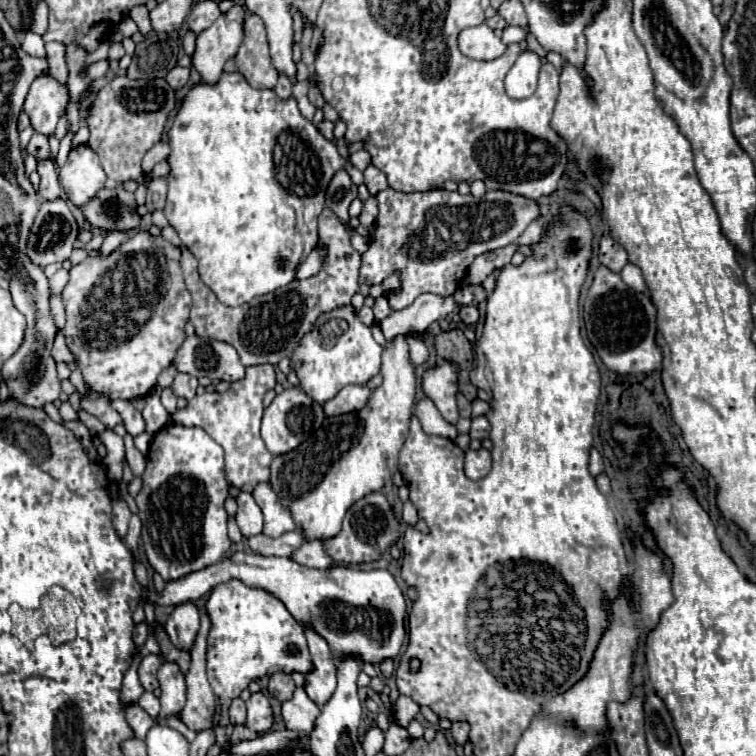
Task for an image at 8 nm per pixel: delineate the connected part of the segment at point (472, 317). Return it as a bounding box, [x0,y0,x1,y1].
[459,305,479,325]

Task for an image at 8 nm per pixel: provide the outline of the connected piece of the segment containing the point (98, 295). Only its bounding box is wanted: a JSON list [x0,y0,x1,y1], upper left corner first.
[61,231,191,399]

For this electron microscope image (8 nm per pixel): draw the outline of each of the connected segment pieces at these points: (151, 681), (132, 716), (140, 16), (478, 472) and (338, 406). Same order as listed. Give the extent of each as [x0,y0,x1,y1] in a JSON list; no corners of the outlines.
[[139,655,163,691],[127,703,155,739],[129,5,151,35],[465,449,491,479],[323,385,371,415]]

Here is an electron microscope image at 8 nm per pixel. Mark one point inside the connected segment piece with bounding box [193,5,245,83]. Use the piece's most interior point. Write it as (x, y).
(215, 45)

